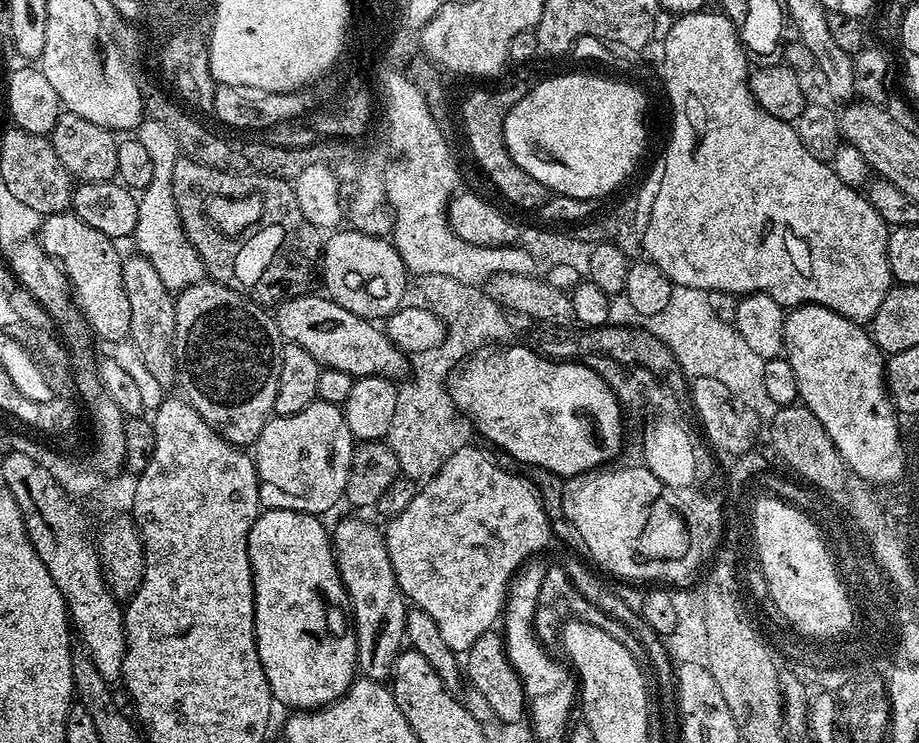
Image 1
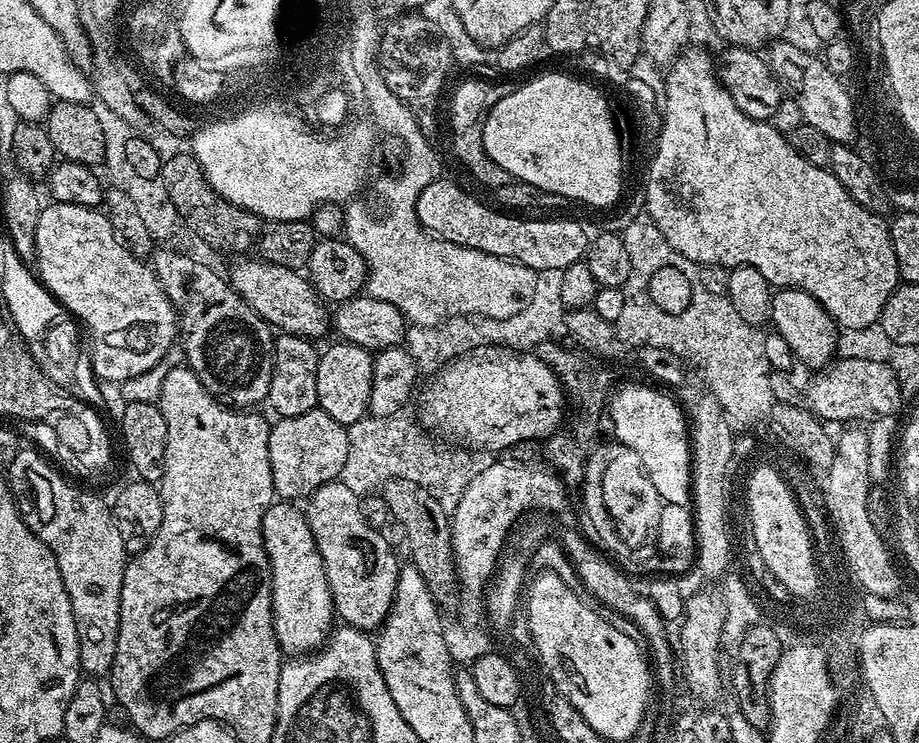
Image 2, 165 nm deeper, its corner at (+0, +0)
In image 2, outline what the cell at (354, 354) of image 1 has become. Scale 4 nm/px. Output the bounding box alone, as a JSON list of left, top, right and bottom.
[232,258,330,338]

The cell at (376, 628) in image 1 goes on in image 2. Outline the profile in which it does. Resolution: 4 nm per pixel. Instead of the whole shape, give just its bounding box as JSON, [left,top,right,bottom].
[306,479,401,634]

